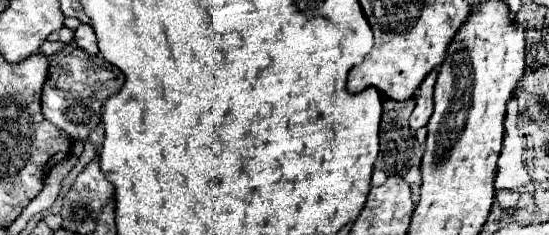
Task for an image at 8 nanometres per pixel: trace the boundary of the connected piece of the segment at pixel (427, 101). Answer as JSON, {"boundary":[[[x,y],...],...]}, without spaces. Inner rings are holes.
{"boundary":[[[434,69],[426,79],[424,83],[420,85],[418,93],[416,93],[416,107],[414,107],[414,113],[410,117],[410,127],[416,131],[420,127],[424,127],[432,115],[432,93],[434,93],[434,83],[436,83],[436,77],[438,77],[438,69]]]}

